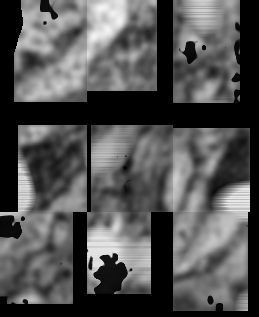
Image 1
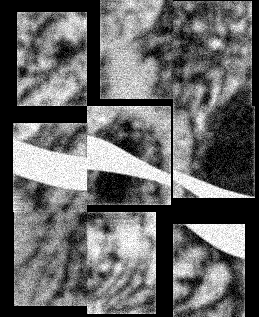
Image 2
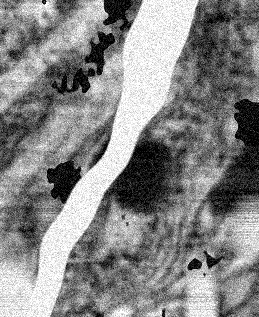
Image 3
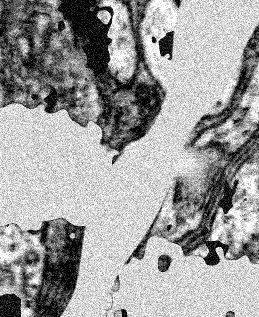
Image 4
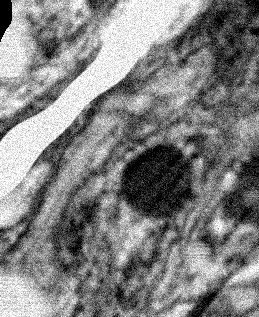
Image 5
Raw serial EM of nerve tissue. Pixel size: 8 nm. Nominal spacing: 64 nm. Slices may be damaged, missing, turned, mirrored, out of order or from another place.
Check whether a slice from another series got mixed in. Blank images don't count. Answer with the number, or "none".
4

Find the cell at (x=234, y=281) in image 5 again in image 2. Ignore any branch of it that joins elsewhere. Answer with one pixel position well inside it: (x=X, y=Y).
(x=216, y=281)

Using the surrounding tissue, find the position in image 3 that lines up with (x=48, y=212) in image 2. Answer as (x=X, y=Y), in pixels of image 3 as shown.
(x=23, y=186)

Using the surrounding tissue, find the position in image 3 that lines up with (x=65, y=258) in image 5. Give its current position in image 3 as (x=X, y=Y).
(x=16, y=240)

